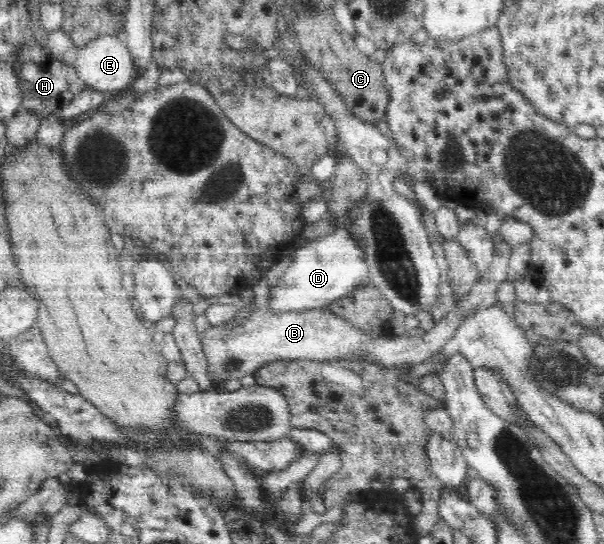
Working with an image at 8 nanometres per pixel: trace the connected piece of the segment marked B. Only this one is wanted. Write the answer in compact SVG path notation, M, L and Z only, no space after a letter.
M505 240L494 245L494 256L486 274L472 285L470 292L459 304L455 304L447 316L427 332L409 333L404 336L373 337L354 327L349 321L331 312L329 308L311 308L296 312L273 313L268 309L270 287L265 277L252 285L254 293L253 311L249 318L237 328L206 327L199 333L208 371L213 381L241 379L253 374L262 366L278 360L333 362L340 360L375 362L383 368L409 368L433 359L436 353L453 338L461 321L479 308L498 301L499 285L507 280L511 244Z

